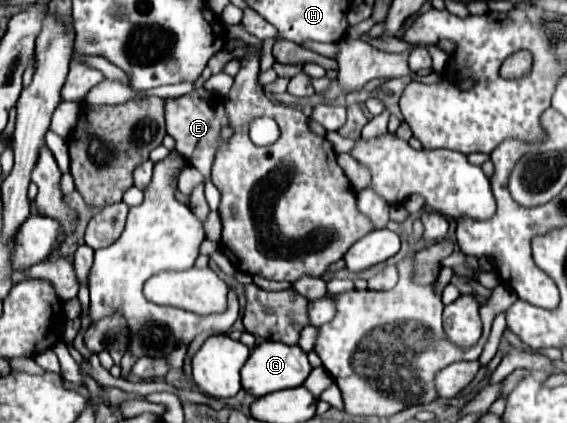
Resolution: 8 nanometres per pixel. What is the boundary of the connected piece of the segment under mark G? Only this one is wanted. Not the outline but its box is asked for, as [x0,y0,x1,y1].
[240,340,312,398]

